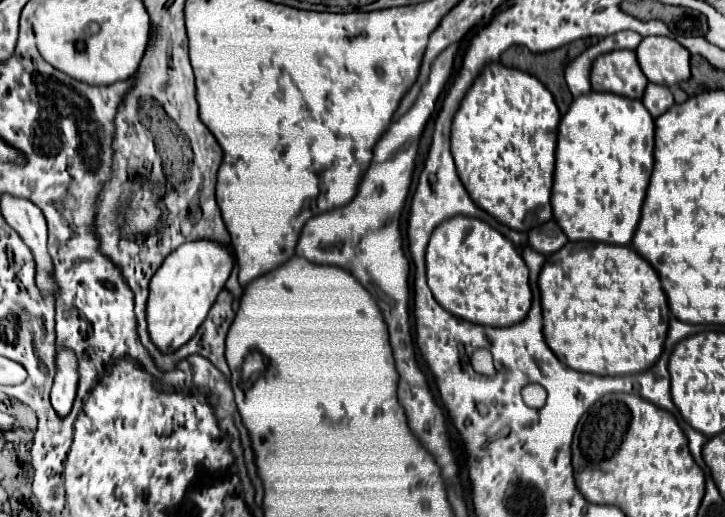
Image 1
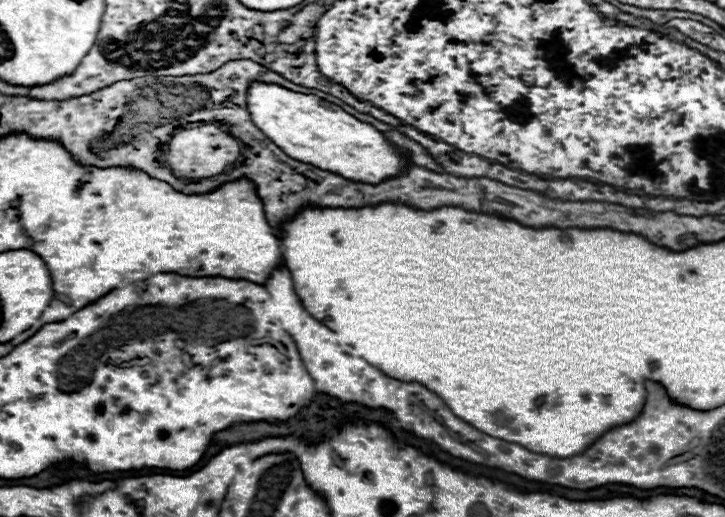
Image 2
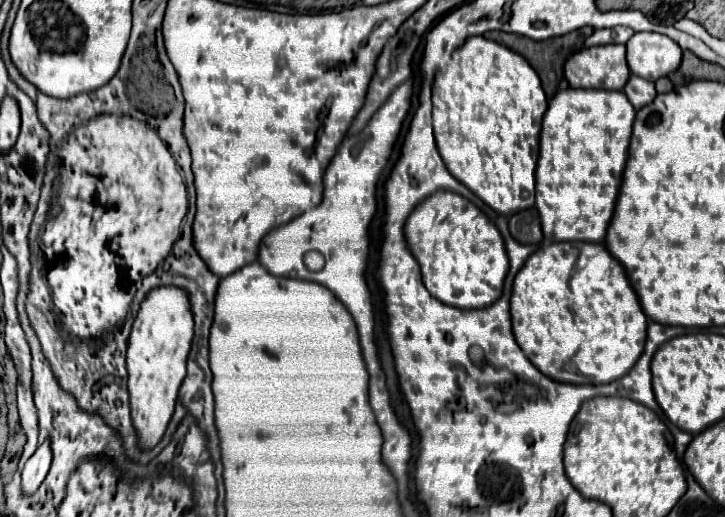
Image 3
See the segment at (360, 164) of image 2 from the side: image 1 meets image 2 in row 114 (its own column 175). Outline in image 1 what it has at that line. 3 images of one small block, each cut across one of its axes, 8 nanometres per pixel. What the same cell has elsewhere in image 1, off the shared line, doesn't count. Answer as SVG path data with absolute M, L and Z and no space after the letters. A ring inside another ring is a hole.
M200 240L182 244L172 252L150 280L150 296L146 304L146 322L152 344L170 354L184 346L204 322L210 306L224 288L234 266L234 256L218 242Z

